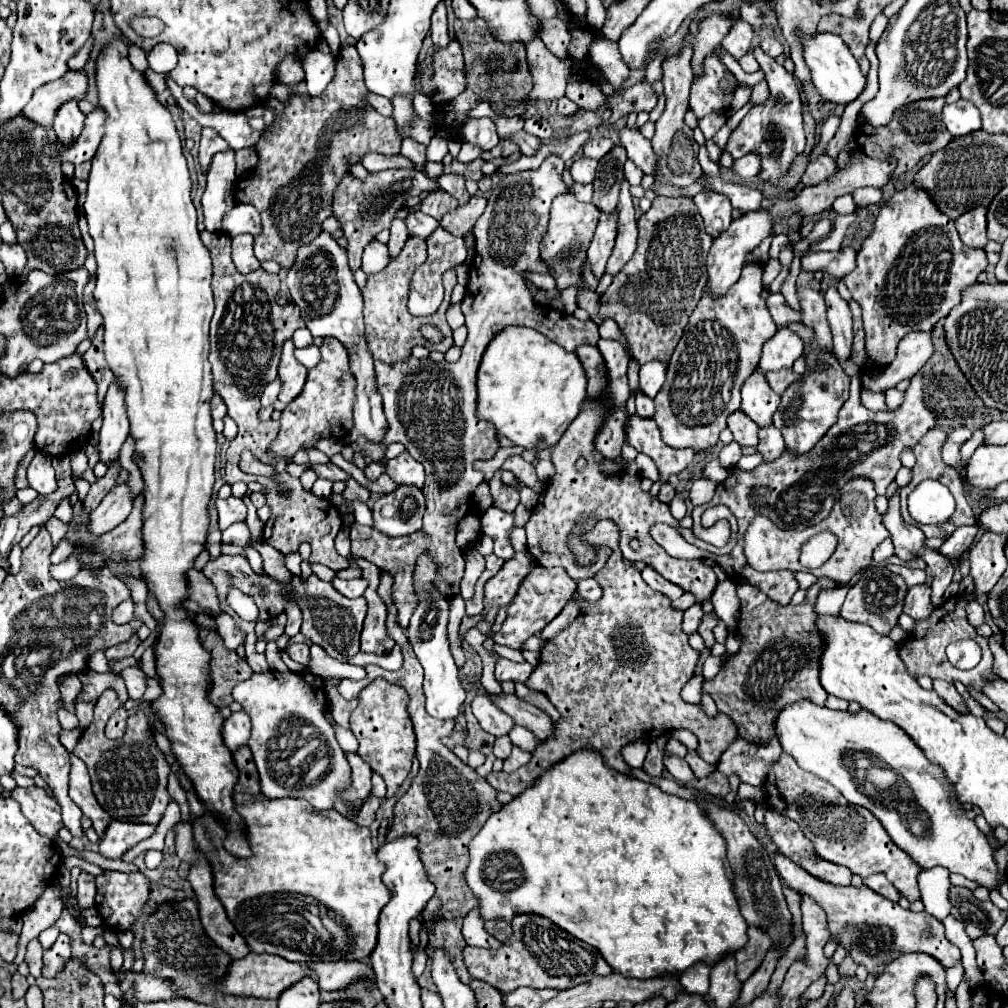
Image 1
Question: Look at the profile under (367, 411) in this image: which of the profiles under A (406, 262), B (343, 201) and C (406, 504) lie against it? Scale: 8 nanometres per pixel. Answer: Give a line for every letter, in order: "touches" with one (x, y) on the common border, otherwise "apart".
A: touches (364, 326)
B: touches (347, 261)
C: apart

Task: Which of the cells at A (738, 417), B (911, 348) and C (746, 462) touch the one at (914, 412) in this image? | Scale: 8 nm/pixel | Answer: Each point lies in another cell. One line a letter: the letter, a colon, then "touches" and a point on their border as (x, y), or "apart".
A: apart
B: touches (861, 379)
C: touches (749, 469)

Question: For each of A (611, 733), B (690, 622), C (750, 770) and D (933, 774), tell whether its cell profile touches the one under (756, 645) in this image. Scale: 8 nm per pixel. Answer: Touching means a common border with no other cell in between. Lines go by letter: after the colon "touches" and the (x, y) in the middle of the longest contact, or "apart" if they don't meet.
A: touches (730, 719)
B: apart
C: touches (755, 742)
D: touches (793, 703)

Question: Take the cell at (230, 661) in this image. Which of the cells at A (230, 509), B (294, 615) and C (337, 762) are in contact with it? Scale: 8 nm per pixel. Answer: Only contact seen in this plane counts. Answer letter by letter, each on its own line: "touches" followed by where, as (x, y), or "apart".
A: apart
B: apart
C: touches (238, 683)

